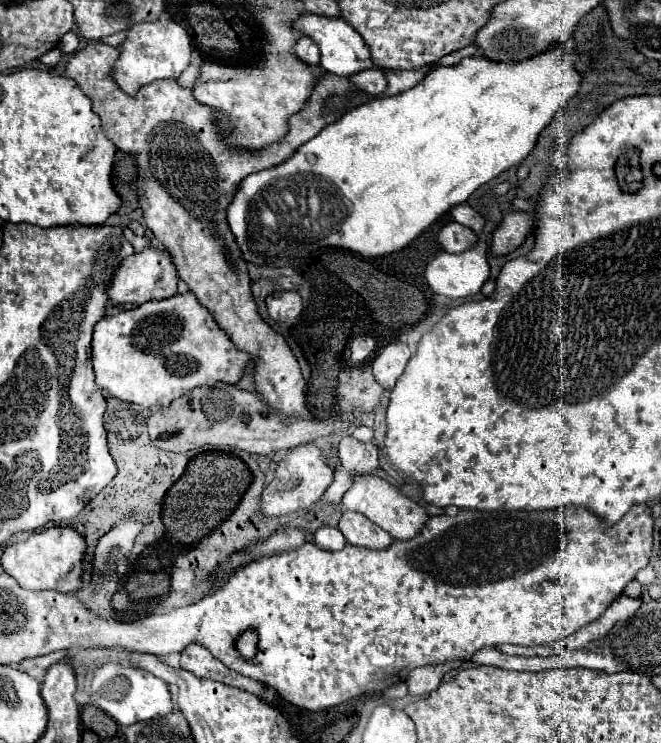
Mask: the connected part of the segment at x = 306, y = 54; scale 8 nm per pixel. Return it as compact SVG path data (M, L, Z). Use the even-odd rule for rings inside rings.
M309 37L297 39L297 43L295 43L295 55L297 55L299 61L303 61L303 63L307 63L311 67L319 65L319 49L317 49L317 45Z

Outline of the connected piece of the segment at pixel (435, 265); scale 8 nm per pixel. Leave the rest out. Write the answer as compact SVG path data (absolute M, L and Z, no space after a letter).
M485 237L463 253L439 253L425 269L425 279L433 293L451 299L469 297L481 289L489 277Z

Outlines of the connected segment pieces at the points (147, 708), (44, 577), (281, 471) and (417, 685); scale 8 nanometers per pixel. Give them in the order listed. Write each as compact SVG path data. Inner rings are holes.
M105 663L95 671L93 699L101 711L105 711L123 727L155 717L165 717L173 711L173 701L167 685L159 677L125 663Z
M47 527L35 531L27 541L5 547L1 565L5 573L17 579L23 589L55 589L61 593L77 591L81 585L81 559L85 553L85 541L71 527Z
M301 445L301 447L289 449L289 453L281 459L273 481L261 493L261 515L279 517L279 515L293 513L299 507L309 507L321 499L325 487L331 481L333 481L333 473L329 471L329 467L325 467L323 455L317 447Z
M437 665L437 667L419 667L419 669L411 671L411 677L407 679L409 693L421 697L421 695L427 695L427 693L435 691L439 687L443 675L449 669L453 669L453 667L441 667L441 665ZM409 681L411 681L411 685L409 685Z

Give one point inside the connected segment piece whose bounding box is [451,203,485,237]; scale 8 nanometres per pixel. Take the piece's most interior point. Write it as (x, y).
(463, 213)

